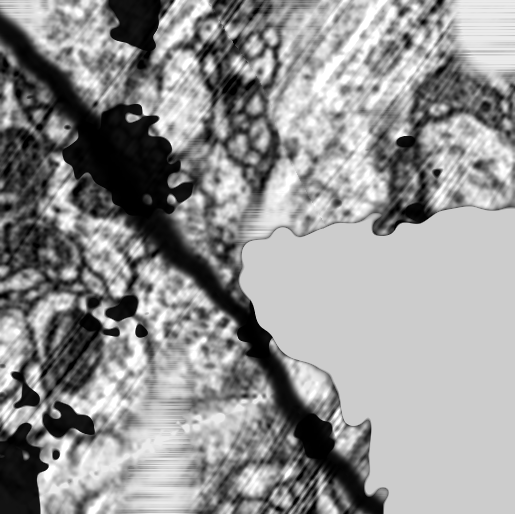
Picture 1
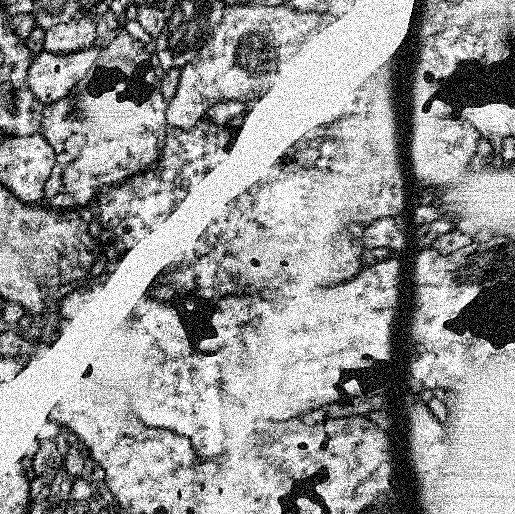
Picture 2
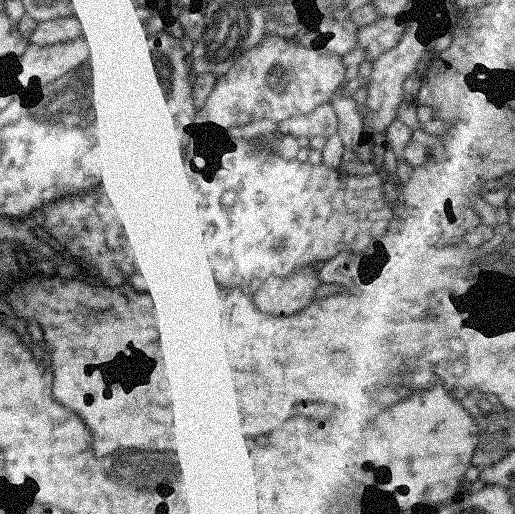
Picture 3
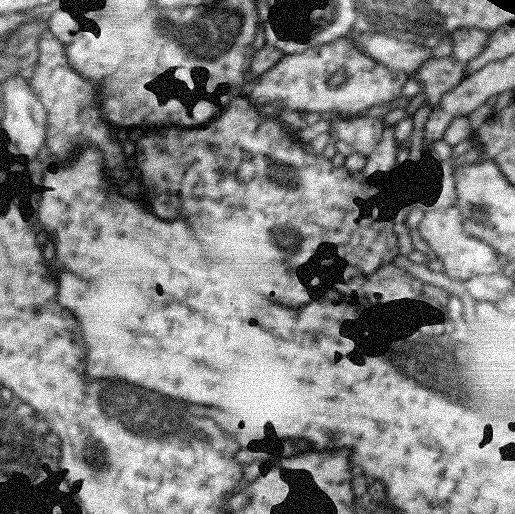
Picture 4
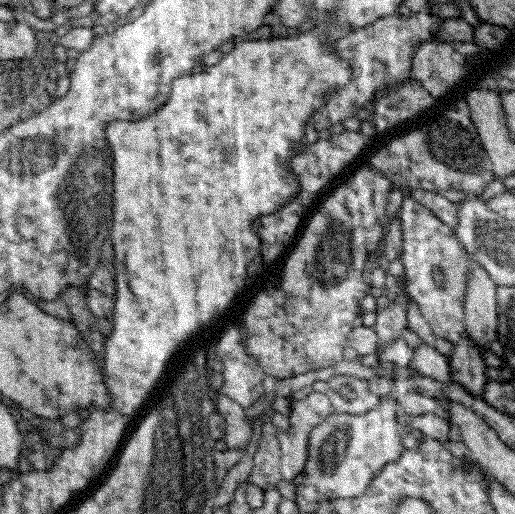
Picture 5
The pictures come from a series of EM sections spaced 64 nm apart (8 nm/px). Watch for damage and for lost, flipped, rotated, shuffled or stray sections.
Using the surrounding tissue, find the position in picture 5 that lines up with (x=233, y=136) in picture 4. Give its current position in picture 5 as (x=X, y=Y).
(x=356, y=190)

